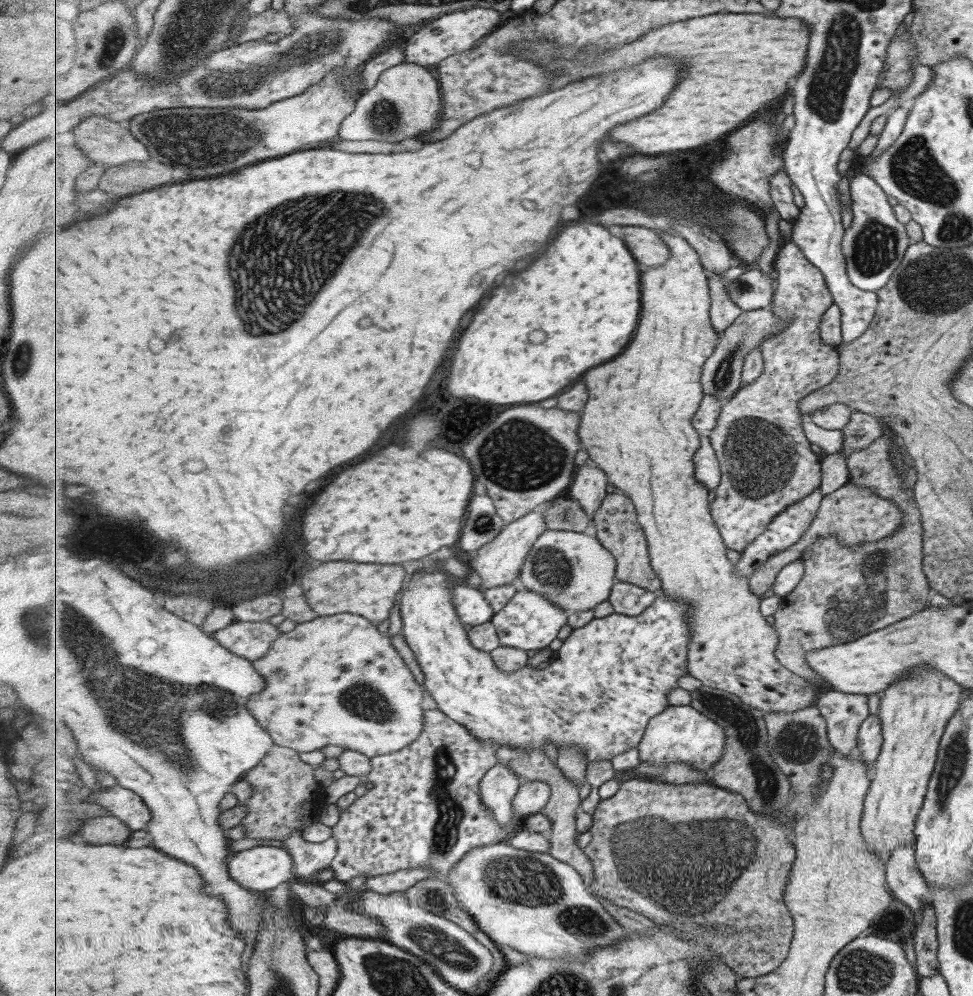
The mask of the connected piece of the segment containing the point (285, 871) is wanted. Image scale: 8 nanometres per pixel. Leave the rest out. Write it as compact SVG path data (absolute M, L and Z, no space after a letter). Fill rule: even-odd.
M257 845L234 853L229 872L249 890L273 890L293 878L293 859L289 850L277 846Z

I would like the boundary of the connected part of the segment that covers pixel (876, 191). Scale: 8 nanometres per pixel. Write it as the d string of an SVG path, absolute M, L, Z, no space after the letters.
M857 173L849 181L852 219L845 228L842 250L848 262L852 285L865 292L876 292L889 281L909 245L905 228L893 216L889 198L867 173Z

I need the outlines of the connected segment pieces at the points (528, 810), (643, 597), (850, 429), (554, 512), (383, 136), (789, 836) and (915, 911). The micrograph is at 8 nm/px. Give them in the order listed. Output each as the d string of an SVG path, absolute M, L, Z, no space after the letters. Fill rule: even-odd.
M541 780L525 781L517 793L515 808L517 818L527 818L529 815L541 813L551 798L551 786Z
M616 581L609 604L613 607L613 612L635 617L643 614L658 596L659 592L651 592L643 587Z
M853 410L847 424L840 429L841 437L845 438L841 444L841 453L845 458L853 449L867 447L875 438L883 435L883 427L874 416Z
M569 496L553 501L547 509L548 530L592 532L592 519L582 505Z
M403 62L387 70L375 88L363 91L356 102L356 110L341 124L339 139L347 141L374 140L399 143L403 140L420 139L427 132L437 130L444 110L439 81L425 68L425 64Z
M629 779L621 785L621 789L615 796L607 800L600 800L592 814L593 824L589 831L593 835L593 840L584 848L585 854L591 858L595 868L595 879L589 888L594 896L603 896L606 900L617 902L617 906L629 908L633 912L637 911L639 914L653 919L659 925L675 925L684 934L691 934L694 939L700 937L699 941L709 940L713 948L723 956L723 963L733 969L739 978L755 979L769 975L780 968L785 959L789 958L796 927L792 912L785 902L785 885L789 884L790 870L797 856L793 841L797 816L793 805L790 804L789 809L781 809L777 813L765 815L765 813L753 811L742 794L717 787L713 783L675 786L649 779ZM713 926L719 928L718 934L700 930L701 928L713 928Z
M897 846L884 864L884 882L890 894L905 903L912 912L915 924L921 920L921 898L929 895L929 888L914 861L914 848Z

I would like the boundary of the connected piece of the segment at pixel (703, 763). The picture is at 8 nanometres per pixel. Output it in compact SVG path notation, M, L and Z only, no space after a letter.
M690 704L687 706L667 707L663 713L649 722L644 738L638 746L640 760L652 766L668 768L670 764L686 762L699 771L712 772L720 763L721 755L725 755L728 746L728 733L721 724Z

